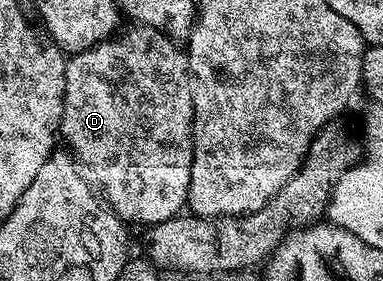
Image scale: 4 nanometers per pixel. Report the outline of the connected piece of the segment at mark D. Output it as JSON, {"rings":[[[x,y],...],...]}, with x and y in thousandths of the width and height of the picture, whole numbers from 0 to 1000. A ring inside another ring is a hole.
{"rings":[[[345,93],[337,114],[316,110],[290,142],[269,142],[235,178],[201,185],[175,203],[167,235],[167,388],[157,423],[154,480],[183,530],[191,555],[232,616],[251,623],[248,651],[261,651],[258,680],[272,680],[269,708],[279,737],[290,740],[316,783],[368,783],[376,804],[420,797],[449,769],[473,765],[491,722],[491,680],[496,676],[496,598],[501,591],[501,338],[496,335],[496,292],[491,288],[491,206],[483,174],[462,146],[446,142],[428,114],[410,100]]]}

